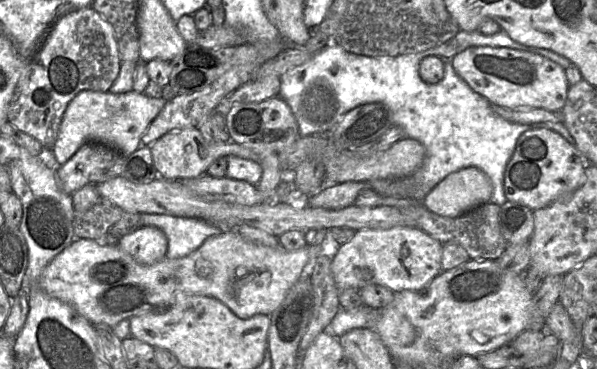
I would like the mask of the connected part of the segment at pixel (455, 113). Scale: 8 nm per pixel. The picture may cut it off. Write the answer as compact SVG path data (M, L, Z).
M443 59L444 76L435 84L424 82L419 74L415 78L415 91L423 100L411 108L411 116L419 120L419 128L411 127L408 137L418 140L426 150L422 166L408 177L409 197L416 201L424 198L448 175L463 168L475 167L491 180L493 193L490 201L502 206L507 198L504 193L504 173L519 137L530 129L547 128L563 136L570 144L575 139L562 122L520 124L509 122L496 114L491 103L474 92L456 73L451 59Z

